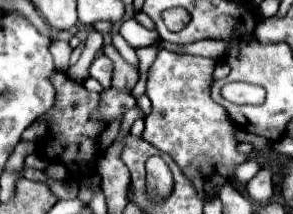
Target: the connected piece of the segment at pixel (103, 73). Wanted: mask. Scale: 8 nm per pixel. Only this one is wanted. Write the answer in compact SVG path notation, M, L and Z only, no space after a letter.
M105 55L97 57L97 59L91 63L89 73L91 73L91 77L93 77L93 79L97 79L97 81L99 81L99 83L101 83L105 89L109 89L109 87L111 87L113 63L109 61L109 57L105 57Z

